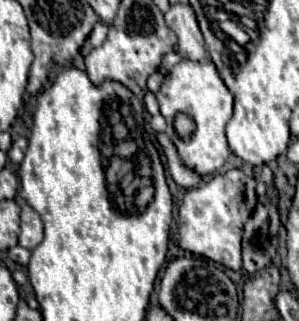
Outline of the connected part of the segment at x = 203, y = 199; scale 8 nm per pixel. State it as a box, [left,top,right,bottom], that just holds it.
[179,168,257,270]

